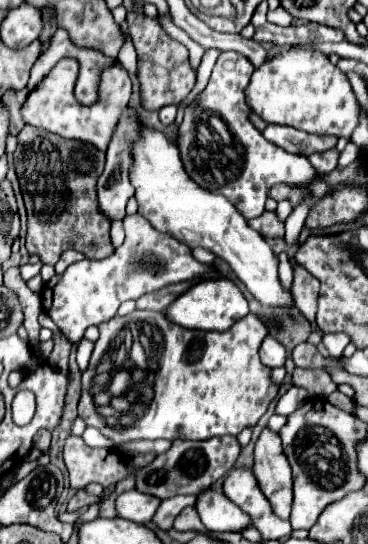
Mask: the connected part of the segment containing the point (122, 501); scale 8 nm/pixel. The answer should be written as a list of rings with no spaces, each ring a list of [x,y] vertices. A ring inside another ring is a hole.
[[[130,490],[130,492],[124,492],[116,498],[116,510],[126,520],[146,524],[154,518],[160,502],[162,500],[158,500],[156,496],[148,496],[148,494]]]

